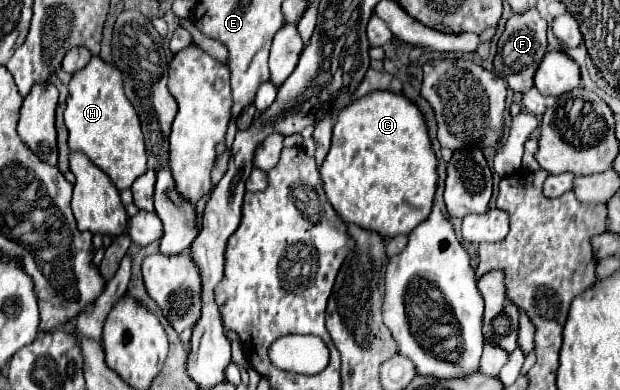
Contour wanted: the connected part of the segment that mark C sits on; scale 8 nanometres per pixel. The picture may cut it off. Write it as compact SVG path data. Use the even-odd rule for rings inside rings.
M372 92L354 100L338 114L332 146L320 166L320 176L330 204L346 224L374 230L384 238L410 234L420 222L428 218L438 180L436 156L420 110L404 94L394 92Z

